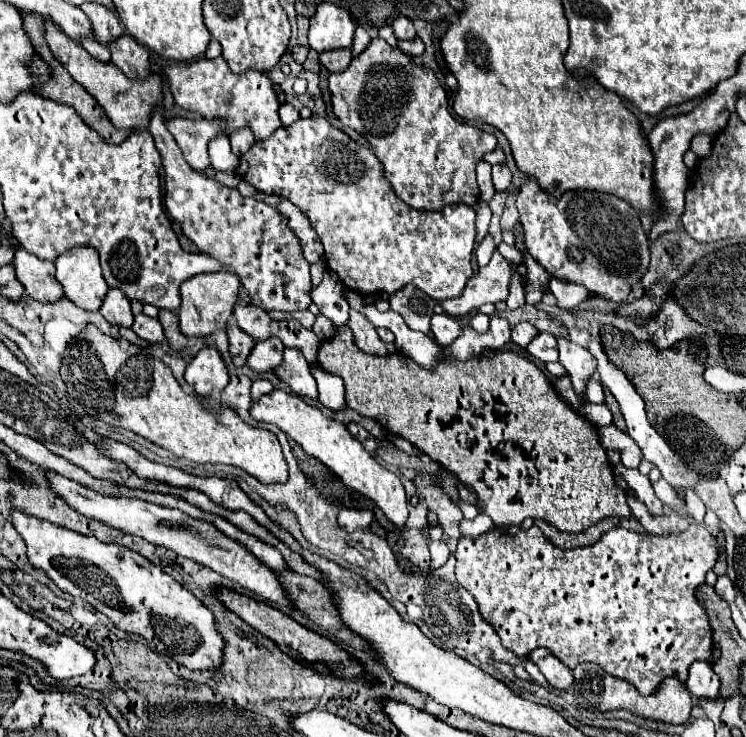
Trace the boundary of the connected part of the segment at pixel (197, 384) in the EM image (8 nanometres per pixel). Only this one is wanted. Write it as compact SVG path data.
M203 348L187 366L185 382L193 386L197 396L207 398L213 388L223 390L229 384L229 374L217 348Z

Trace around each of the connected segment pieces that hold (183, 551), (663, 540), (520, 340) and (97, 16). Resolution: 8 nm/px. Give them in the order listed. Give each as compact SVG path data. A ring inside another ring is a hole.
M45 470L45 478L49 482L51 492L57 494L67 506L81 512L83 516L99 520L99 522L103 522L111 528L125 532L125 534L145 538L151 544L165 546L165 548L173 550L173 552L177 552L185 558L191 558L191 560L195 560L203 566L209 566L211 570L219 572L221 576L237 582L241 588L251 590L265 600L271 600L271 602L277 602L279 606L289 608L289 600L285 600L285 592L281 592L281 584L277 584L275 572L271 568L267 568L265 564L261 564L245 548L241 548L241 544L227 538L217 528L213 528L213 524L203 522L203 520L195 520L191 516L185 516L183 512L177 512L177 510L171 510L171 508L161 508L157 504L149 504L149 502L143 502L143 500L125 500L125 498L101 496L101 494L93 492L91 488L85 488L85 486L65 478L65 476L59 476L53 470Z
M695 522L681 534L663 534L663 536L649 534L649 532L631 532L617 526L613 530L607 530L595 544L583 546L583 548L571 548L571 550L561 550L555 544L551 544L537 526L531 526L529 530L523 530L521 526L495 526L477 538L469 538L469 536L459 538L455 576L473 594L479 606L479 614L483 616L485 622L489 622L495 628L497 636L501 638L501 644L507 650L515 652L519 658L527 658L535 648L547 648L553 656L557 656L569 668L575 668L577 664L583 664L583 662L595 662L607 674L631 682L641 694L653 694L657 692L659 684L665 678L677 678L679 682L685 682L689 666L695 660L711 662L713 658L713 638L711 638L709 618L707 618L707 612L697 602L695 590L705 582L705 574L707 570L715 566L715 562L717 562L717 538L707 530L705 524L695 524Z
M519 322L511 330L511 340L523 348L525 344L529 344L529 340L533 340L533 336L537 336L537 328L529 322Z
M81 4L81 10L87 14L87 18L91 20L91 28L93 28L93 36L99 44L111 44L115 42L121 34L125 34L125 30L121 30L121 22L115 16L115 12L107 10L101 4Z

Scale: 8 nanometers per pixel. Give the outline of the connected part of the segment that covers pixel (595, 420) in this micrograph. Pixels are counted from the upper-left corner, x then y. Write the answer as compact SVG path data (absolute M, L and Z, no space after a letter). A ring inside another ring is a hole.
M587 404L585 406L585 418L595 426L609 426L611 420L613 420L613 416L611 416L611 412L605 404L599 404L599 406L597 404Z

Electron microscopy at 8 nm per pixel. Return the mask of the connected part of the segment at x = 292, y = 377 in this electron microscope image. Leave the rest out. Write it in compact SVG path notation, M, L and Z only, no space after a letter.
M285 348L281 368L275 374L299 396L309 396L317 400L317 384L315 378L309 374L309 364L305 356L295 348Z

